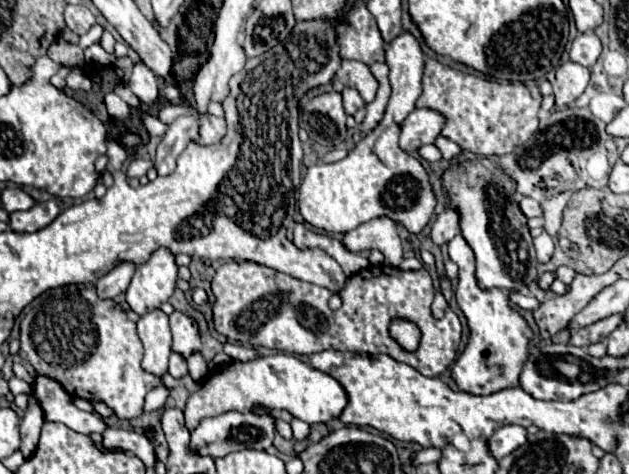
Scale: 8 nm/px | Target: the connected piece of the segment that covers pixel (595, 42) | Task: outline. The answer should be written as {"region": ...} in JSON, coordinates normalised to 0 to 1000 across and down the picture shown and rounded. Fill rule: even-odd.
{"region":[[[946,65],[921,70],[908,95],[908,129],[943,141],[949,120],[955,116],[955,86]]]}

